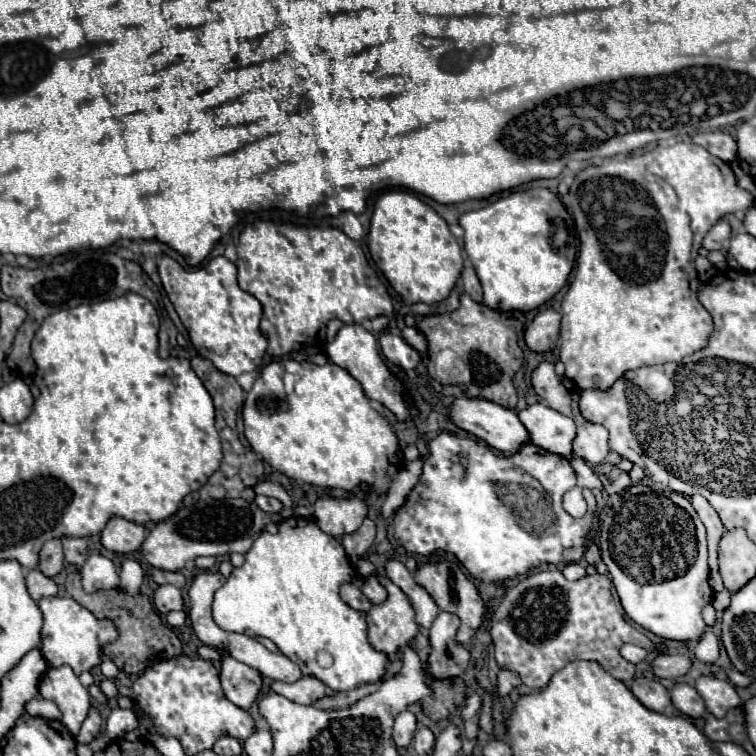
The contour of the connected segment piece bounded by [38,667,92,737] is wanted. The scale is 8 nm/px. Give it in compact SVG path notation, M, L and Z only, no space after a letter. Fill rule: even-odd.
M48 667L40 679L40 695L58 705L62 711L62 723L76 737L88 711L92 707L88 689L70 671L70 667Z

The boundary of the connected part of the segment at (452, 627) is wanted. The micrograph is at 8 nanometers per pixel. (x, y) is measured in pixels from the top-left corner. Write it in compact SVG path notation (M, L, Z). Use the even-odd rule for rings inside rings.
M440 611L430 627L430 645L432 653L428 657L428 671L438 677L458 677L466 671L468 651L454 641L454 635L460 627L460 619L454 613Z

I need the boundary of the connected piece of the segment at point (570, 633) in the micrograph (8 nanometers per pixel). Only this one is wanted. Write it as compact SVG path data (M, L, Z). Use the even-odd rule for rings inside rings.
M558 569L536 571L536 573L528 575L528 577L524 577L522 581L518 581L506 593L504 601L500 603L500 607L491 616L490 621L489 633L492 641L494 641L498 665L502 669L516 671L520 675L520 679L524 681L524 685L530 687L530 689L546 687L554 673L558 673L566 663L578 661L578 659L598 661L616 679L632 681L636 669L634 669L634 665L630 661L626 661L620 655L620 647L624 643L634 643L634 645L640 645L640 647L644 647L648 651L656 651L656 653L666 653L668 651L666 643L652 643L648 639L648 635L644 635L636 627L632 627L624 619L622 611L616 607L616 601L614 601L614 595L612 595L610 577L608 575L600 575L600 573L586 575L586 577L578 579L578 581L568 581L562 575L562 571L558 571Z

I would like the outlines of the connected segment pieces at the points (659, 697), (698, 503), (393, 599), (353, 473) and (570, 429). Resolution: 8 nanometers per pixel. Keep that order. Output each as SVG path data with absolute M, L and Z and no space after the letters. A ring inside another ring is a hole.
M646 677L634 679L630 689L636 695L636 699L652 711L662 713L670 705L670 695L668 695L666 687L656 679L646 679Z
M694 495L692 499L692 507L696 509L696 513L700 515L702 523L706 525L706 531L708 531L708 551L710 551L710 569L716 571L718 569L718 541L722 537L722 531L724 531L724 525L718 517L718 513L714 511L714 507L702 497L702 495Z
M380 575L380 583L386 587L388 599L368 611L368 639L378 651L394 655L396 649L416 639L418 623L408 595L386 575Z
M288 359L282 362L274 361L270 363L270 365L266 365L266 367L262 369L260 377L256 379L254 387L248 391L248 397L246 397L244 409L242 409L242 417L244 417L244 427L246 427L244 435L246 435L248 443L252 445L252 449L254 449L256 453L260 453L266 463L270 463L274 469L278 469L280 473L284 473L284 475L290 477L290 479L304 481L304 483L310 483L310 485L316 485L316 487L340 487L340 489L354 489L354 487L360 485L360 483L370 483L376 493L386 493L386 489L388 489L388 485L390 485L390 481L392 481L392 477L398 473L398 467L396 467L396 465L400 465L400 457L396 455L396 451L398 451L398 439L396 439L396 435L392 433L388 421L386 421L384 417L380 417L380 415L370 407L368 397L364 395L360 383L358 383L348 371L344 371L342 367L338 367L338 365L334 365L334 363L326 363L326 365L318 366ZM286 373L298 375L299 379L296 381L296 385L294 385L294 393L282 395L282 393L286 393L286 391L284 391L284 375L286 375Z
M542 403L528 405L518 411L520 421L530 433L534 445L558 453L566 459L572 457L572 439L574 439L574 421Z

